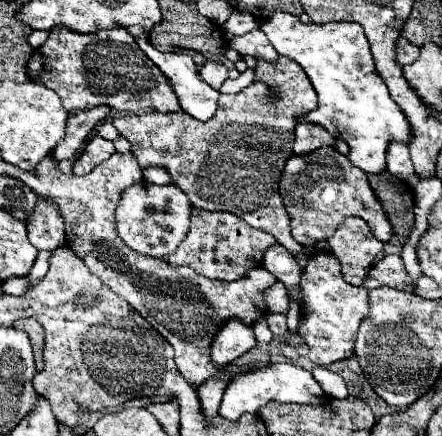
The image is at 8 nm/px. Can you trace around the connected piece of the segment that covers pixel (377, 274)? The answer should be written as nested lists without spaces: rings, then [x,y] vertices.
[[[385,255],[377,261],[377,265],[371,267],[369,275],[363,281],[363,287],[375,289],[375,287],[393,287],[393,289],[401,289],[405,293],[415,293],[415,287],[411,285],[411,277],[405,273],[405,265],[401,261],[399,255]]]

